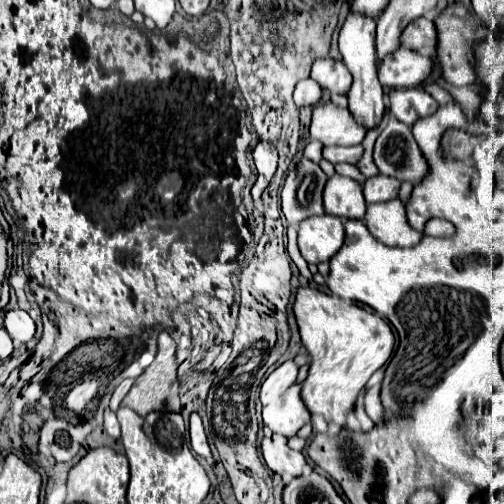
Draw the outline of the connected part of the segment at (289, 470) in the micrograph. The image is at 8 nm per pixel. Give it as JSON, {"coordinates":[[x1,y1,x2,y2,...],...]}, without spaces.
{"coordinates":[[274,433,270,437,264,437,262,443,260,443,266,465,274,473,278,473,284,479,284,483,302,475,302,469,306,465,304,455,300,451,290,449,286,441,288,441,286,437,280,437,278,433]]}

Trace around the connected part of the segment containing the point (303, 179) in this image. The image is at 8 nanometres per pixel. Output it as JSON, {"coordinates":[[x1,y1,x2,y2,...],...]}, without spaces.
{"coordinates":[[302,157,294,171,288,173,282,189,282,211,288,223,298,225,304,217,322,215,322,189,326,183,326,173,318,163]]}

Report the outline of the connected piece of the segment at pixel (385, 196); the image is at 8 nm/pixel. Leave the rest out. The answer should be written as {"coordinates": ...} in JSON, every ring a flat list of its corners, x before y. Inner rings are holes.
{"coordinates":[[382,173,368,177,364,181,364,199,366,203,380,203,380,201,390,201,398,195,400,181,394,177,384,177]]}

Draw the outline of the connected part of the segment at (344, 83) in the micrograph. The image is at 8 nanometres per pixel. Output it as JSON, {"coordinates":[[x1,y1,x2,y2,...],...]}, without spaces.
{"coordinates":[[324,57,320,61,314,61,310,77,314,81,318,81,318,85,322,89,338,91,338,93,348,93,350,83,352,83,352,75,348,73,346,65,342,61,332,59,332,57]]}

